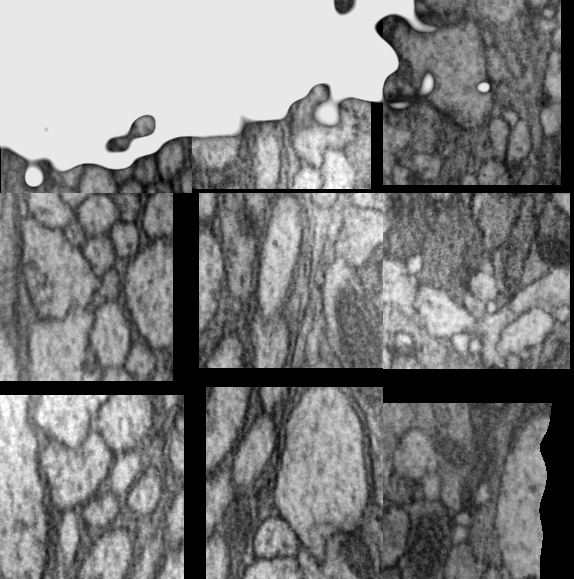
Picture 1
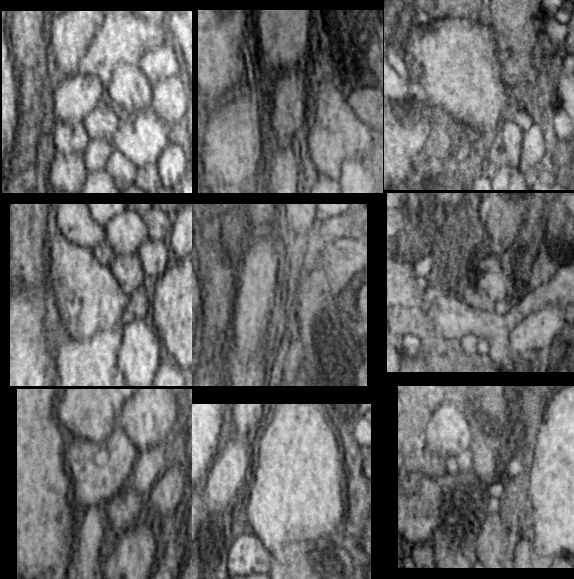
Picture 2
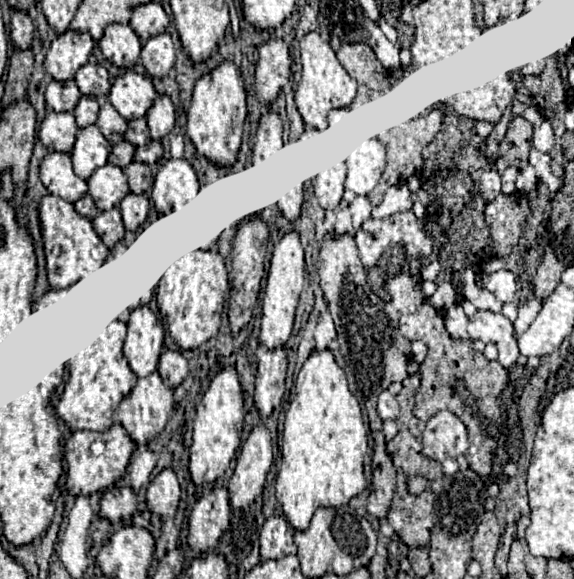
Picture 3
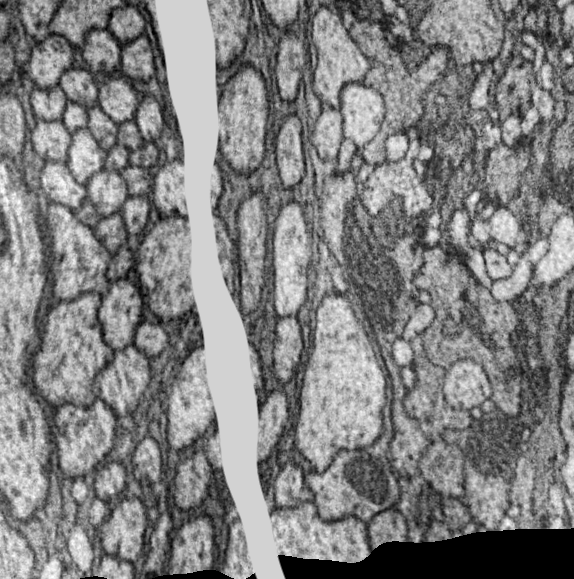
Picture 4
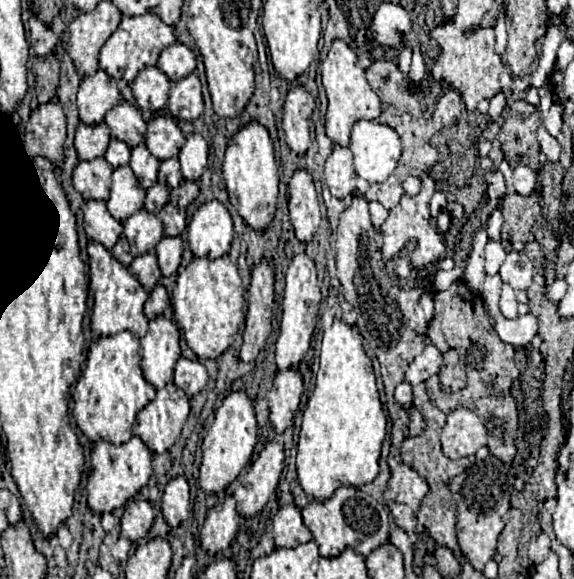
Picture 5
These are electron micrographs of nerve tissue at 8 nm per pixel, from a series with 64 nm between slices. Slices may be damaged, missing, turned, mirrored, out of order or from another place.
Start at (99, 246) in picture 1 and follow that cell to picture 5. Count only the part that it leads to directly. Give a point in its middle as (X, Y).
(145, 269)

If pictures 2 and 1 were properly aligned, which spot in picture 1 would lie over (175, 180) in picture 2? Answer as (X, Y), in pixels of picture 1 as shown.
(174, 176)

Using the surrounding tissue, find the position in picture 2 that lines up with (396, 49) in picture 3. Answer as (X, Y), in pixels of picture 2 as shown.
(404, 80)

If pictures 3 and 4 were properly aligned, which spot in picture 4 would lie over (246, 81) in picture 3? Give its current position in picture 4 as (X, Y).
(269, 69)

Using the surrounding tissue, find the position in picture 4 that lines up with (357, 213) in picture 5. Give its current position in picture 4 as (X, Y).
(344, 171)

